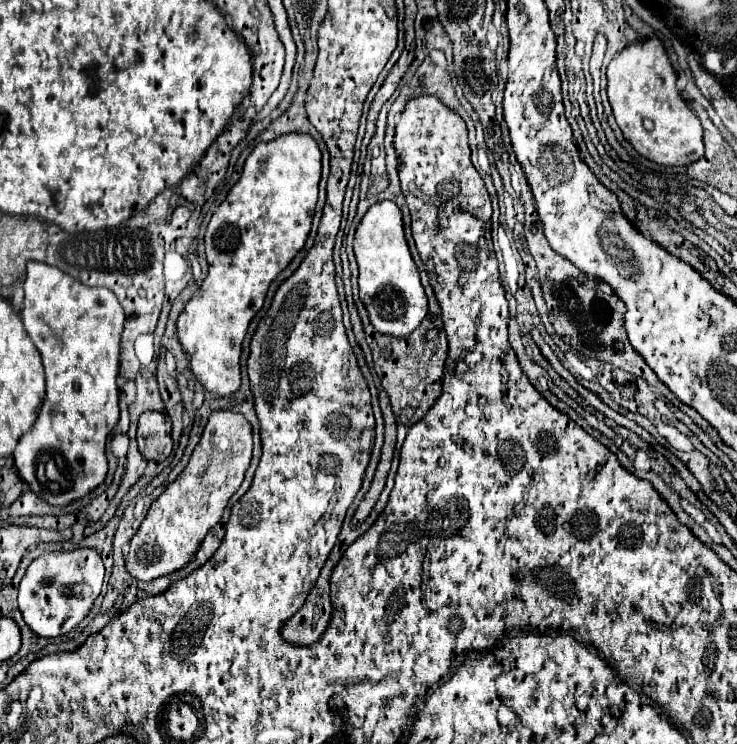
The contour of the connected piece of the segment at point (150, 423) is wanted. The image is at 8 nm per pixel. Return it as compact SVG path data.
M143 412L137 428L139 452L147 462L163 462L171 454L171 422L161 412Z

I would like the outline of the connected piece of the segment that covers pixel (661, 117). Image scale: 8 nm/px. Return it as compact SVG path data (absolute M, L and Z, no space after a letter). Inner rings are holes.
M659 38L633 42L607 66L607 94L613 108L613 116L625 136L625 140L637 150L639 156L663 164L663 166L687 166L703 158L703 128L693 108L683 100L677 86L677 74L669 62L665 46Z

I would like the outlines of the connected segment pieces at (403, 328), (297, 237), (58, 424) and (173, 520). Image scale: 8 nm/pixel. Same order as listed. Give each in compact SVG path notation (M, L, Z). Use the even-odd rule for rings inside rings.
M385 200L367 210L355 232L353 252L359 266L359 298L367 308L371 326L379 334L407 338L425 318L427 298L403 234L403 220L397 204Z
M287 134L271 142L261 142L245 160L239 182L231 188L225 202L213 212L205 232L205 254L209 262L207 278L201 282L195 300L189 300L177 318L177 338L189 356L191 372L211 396L229 396L241 386L239 358L241 342L253 316L261 310L265 294L275 276L305 246L317 204L317 184L321 180L321 152L307 134Z
M29 260L25 264L25 300L23 300L23 310L21 310L21 318L25 324L25 330L29 334L29 338L33 340L35 348L39 350L41 358L43 358L43 366L45 366L45 382L47 382L47 394L45 394L45 402L41 406L41 412L35 420L35 424L19 438L17 448L13 452L13 460L15 460L15 468L19 472L19 476L31 486L31 490L43 498L45 502L53 504L53 506L67 506L71 500L83 498L87 496L93 488L97 488L105 476L107 476L107 458L105 458L105 442L111 434L111 430L115 428L115 424L119 422L119 388L117 388L117 376L119 376L119 342L121 342L121 332L123 332L123 324L125 324L125 312L119 304L119 300L115 298L115 294L107 288L91 288L81 284L79 280L71 278L69 274L65 274L63 270L43 264L43 262L35 262Z
M213 412L209 416L209 422L205 426L205 432L201 436L201 442L195 446L189 464L179 474L175 482L167 486L167 490L149 506L145 520L141 522L137 534L131 538L131 548L125 558L127 572L143 582L155 580L159 576L167 576L167 572L175 572L191 560L195 554L195 548L199 548L203 536L219 522L223 508L227 506L227 500L233 496L233 492L241 486L243 480L239 480L239 460L251 460L251 424L237 412Z

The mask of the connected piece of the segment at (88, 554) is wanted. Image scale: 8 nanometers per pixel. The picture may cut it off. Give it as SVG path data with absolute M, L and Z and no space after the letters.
M95 548L47 552L35 558L19 584L19 612L25 624L43 638L55 638L75 628L101 594L103 560Z

